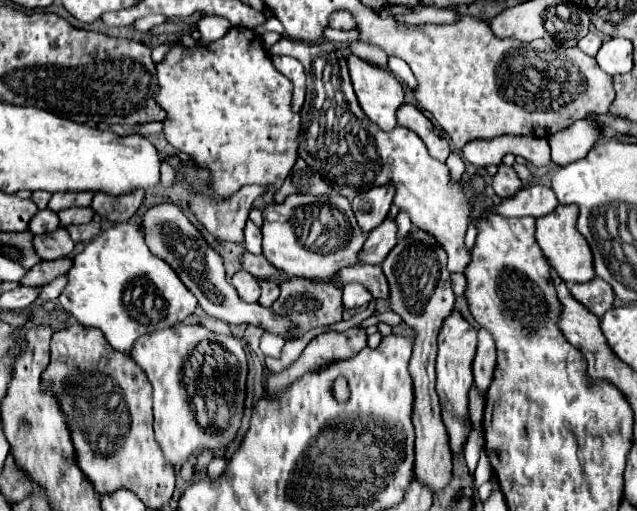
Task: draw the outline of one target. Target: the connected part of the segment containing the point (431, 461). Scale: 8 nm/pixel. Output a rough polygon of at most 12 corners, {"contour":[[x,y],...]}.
{"contour":[[411,229],[385,257],[391,309],[415,331],[415,475],[443,489],[453,453],[436,392],[455,295],[447,253]]}

